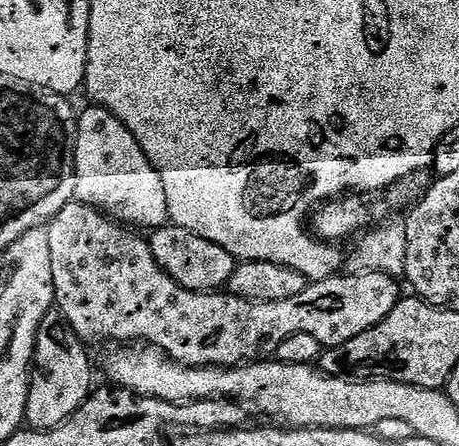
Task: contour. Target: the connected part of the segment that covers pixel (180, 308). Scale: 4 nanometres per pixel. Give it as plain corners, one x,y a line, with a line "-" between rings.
77,201
64,205
64,209
60,209
60,213
56,218
50,220
48,224
48,249
52,253
54,301
57,310
61,311
62,316
70,323
70,328
83,341
91,341
90,339
115,339
118,345
149,345
151,347
158,347
169,359
173,359
175,363
182,363
185,367
241,367
247,361
266,361
271,357
277,356
278,347
281,343
288,337
296,337
296,333
308,333
308,337
316,337
316,341
320,341
323,348
326,349
343,347
345,343
352,341
360,333
380,325
380,321
384,321
384,317
388,317
392,313
392,309
400,298
400,292
398,292
399,280
382,272
367,273
363,276
350,276
345,273
339,273
332,279
319,279
311,282
304,289
304,293
300,293
296,297
281,299
275,303
250,302
247,299
239,299
229,293
189,291
181,287
176,281
172,281
172,277
168,277
168,273
164,273
164,269
160,269
156,257
152,257
152,249
149,242
143,236
141,239
138,235
141,234
135,233
129,226
111,219
110,216
103,215
98,208
89,207
87,203

